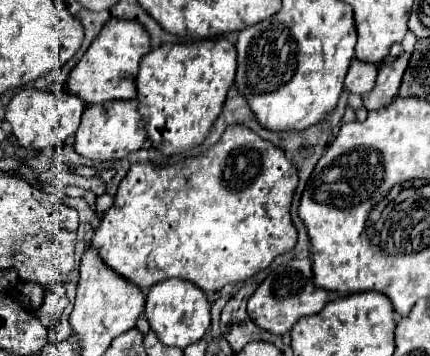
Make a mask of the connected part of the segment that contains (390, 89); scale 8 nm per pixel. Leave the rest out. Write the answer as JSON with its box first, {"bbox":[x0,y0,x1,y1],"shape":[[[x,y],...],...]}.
{"bbox":[363,53,411,111],"shape":[[[401,53],[395,61],[391,61],[391,65],[387,65],[387,63],[379,65],[379,75],[377,75],[377,83],[375,83],[373,91],[363,95],[363,105],[367,111],[387,107],[399,95],[399,85],[401,85],[403,73],[407,69],[409,57],[411,57],[409,53]]]}

